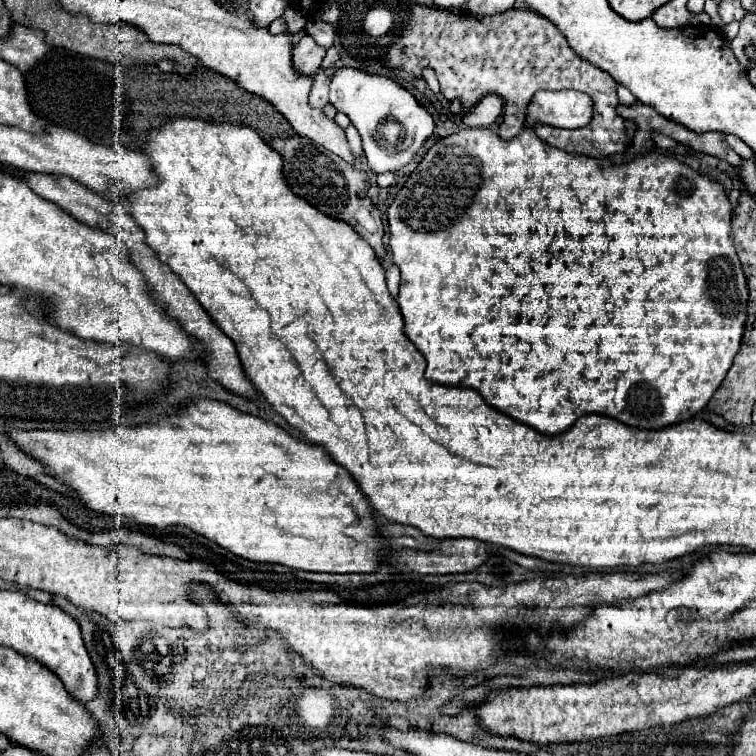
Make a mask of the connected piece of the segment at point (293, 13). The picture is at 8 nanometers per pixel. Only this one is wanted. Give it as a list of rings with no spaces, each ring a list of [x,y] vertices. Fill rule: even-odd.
[[[288,6],[284,12],[284,18],[288,22],[288,34],[298,34],[304,30],[308,16],[302,14],[302,10],[298,10],[296,6]]]

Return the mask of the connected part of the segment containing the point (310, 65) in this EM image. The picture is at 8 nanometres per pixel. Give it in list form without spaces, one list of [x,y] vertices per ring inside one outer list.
[[[310,34],[302,36],[294,44],[294,66],[298,68],[298,72],[316,74],[322,66],[324,56],[326,56],[326,50],[322,46],[318,46]]]

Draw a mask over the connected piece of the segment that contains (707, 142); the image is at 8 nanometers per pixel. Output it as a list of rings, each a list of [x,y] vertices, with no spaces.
[[[708,132],[708,134],[694,134],[694,140],[690,140],[690,148],[704,154],[718,154],[720,158],[728,160],[736,170],[742,166],[742,158],[726,144],[726,136],[722,132]]]

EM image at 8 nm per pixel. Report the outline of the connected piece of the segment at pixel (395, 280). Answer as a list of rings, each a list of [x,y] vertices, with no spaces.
[[[388,268],[386,270],[386,280],[388,280],[390,294],[396,296],[398,294],[398,286],[400,286],[400,270],[398,268]]]

